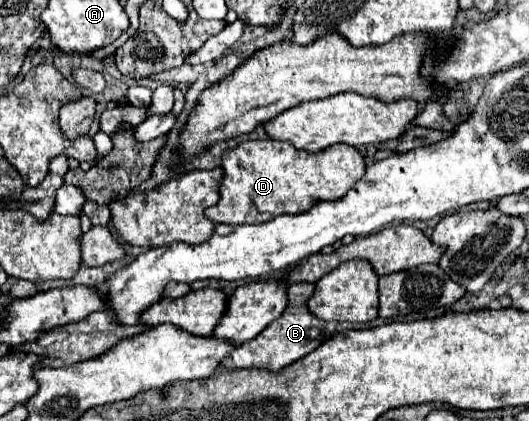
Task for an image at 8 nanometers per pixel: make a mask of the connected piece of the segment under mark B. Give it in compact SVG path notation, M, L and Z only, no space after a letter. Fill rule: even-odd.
M296 283L288 287L288 305L284 309L284 313L270 323L258 337L254 337L254 341L248 341L246 345L240 345L238 349L232 351L232 355L228 355L226 359L220 361L222 369L242 369L242 367L264 367L270 371L282 369L286 365L290 365L292 361L302 359L304 355L308 355L310 351L314 351L318 345L322 345L322 341L330 339L336 333L336 321L318 321L318 317L310 317L310 311L306 309L306 301L310 299L310 293L314 293L314 285L306 285L306 283Z

